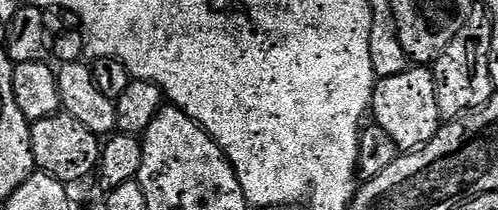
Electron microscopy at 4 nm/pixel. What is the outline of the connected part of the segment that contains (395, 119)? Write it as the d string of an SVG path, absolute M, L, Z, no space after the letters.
M410 67L399 75L383 77L376 82L371 117L391 139L395 139L398 150L416 151L437 135L443 118L435 99L436 86L432 72L425 67Z

